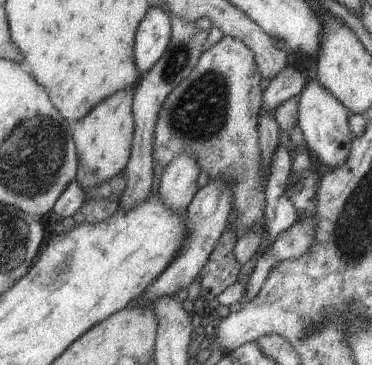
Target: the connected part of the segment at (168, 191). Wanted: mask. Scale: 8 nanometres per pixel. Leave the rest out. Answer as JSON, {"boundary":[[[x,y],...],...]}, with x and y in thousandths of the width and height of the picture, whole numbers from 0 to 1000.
{"boundary":[[[476,422],[438,466],[427,542],[476,586],[500,586],[505,562],[532,526],[540,460],[513,427]]]}

